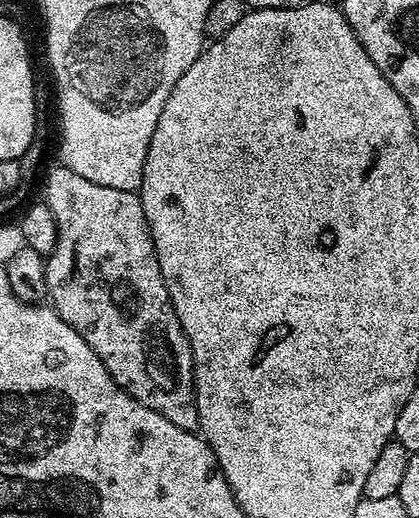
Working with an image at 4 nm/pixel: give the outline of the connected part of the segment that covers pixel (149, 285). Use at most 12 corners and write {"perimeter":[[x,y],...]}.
{"perimeter":[[56,166],[50,307],[195,432],[195,363],[138,192]]}

